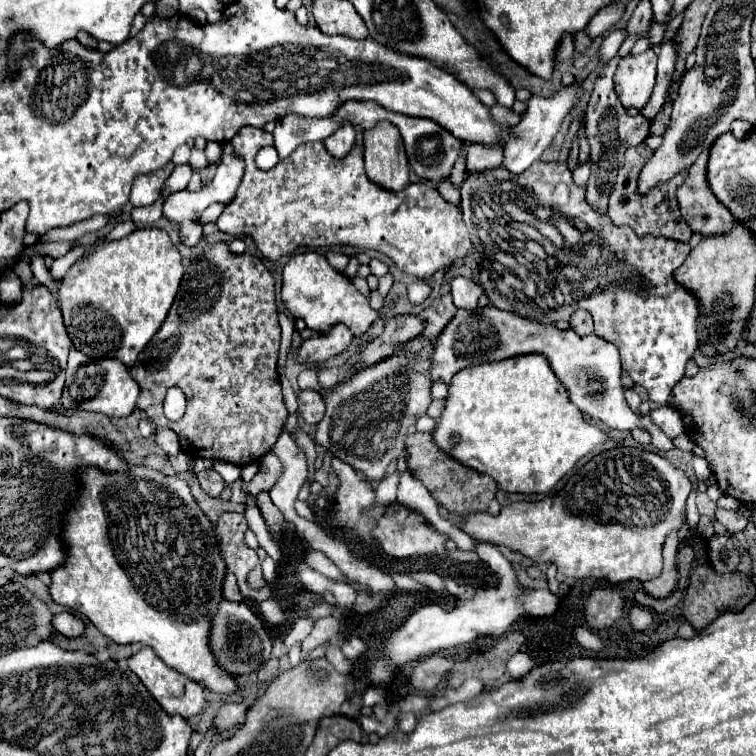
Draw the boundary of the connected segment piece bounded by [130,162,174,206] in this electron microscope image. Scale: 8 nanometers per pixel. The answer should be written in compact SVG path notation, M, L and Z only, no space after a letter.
M172 162L166 164L164 168L150 172L150 174L136 174L134 178L134 188L130 194L130 204L132 206L150 206L158 200L160 190L166 182L166 178L172 174Z

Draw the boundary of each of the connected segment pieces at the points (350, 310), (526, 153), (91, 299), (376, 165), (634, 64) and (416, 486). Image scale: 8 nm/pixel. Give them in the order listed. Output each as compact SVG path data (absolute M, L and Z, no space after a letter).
M318 252L296 254L288 260L282 272L282 302L294 318L302 318L314 332L330 332L332 326L346 324L354 336L360 338L380 316L380 312L370 306L368 298L354 288L352 280L334 270L326 256Z
M578 84L564 86L560 92L548 96L548 98L532 96L528 100L528 110L522 114L522 122L512 128L512 140L508 140L508 144L504 144L502 166L506 166L506 170L512 174L522 174L524 170L528 170L528 166L532 166L532 162L538 160L542 156L542 152L550 146L564 116L580 102L580 96L582 96L582 86L578 86Z
M140 228L120 240L96 246L92 254L72 266L70 274L60 280L58 288L58 304L72 344L86 356L116 358L122 364L132 366L142 348L152 340L166 320L166 314L178 294L182 274L182 256L166 230L160 228Z
M380 122L364 132L366 176L384 190L400 192L410 184L408 160L398 128L390 122Z
M648 50L638 56L624 56L614 76L616 94L622 106L642 110L652 94L654 76L656 76L654 50Z
M408 472L400 476L398 502L406 504L410 508L418 508L418 512L422 512L426 516L426 520L432 522L434 526L436 526L436 520L442 520L438 514L438 506L434 504L434 498L426 490L426 486Z

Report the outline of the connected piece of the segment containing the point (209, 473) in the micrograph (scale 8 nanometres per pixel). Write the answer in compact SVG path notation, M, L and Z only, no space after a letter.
M206 470L206 472L200 472L198 476L198 482L200 482L200 486L202 486L202 490L208 494L208 496L212 496L212 498L218 498L220 496L220 492L224 490L224 480L222 480L222 476L216 472L216 470Z

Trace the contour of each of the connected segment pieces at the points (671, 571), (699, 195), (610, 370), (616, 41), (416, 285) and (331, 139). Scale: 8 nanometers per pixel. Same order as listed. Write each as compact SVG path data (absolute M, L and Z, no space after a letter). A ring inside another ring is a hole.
M672 530L666 536L664 542L664 568L662 574L644 582L644 592L648 592L654 598L666 598L672 594L678 582L678 572L676 572L676 552L678 552L678 530Z
M704 152L704 156L692 164L686 180L676 190L678 208L692 232L702 236L730 234L734 228L734 216L716 200L716 196L712 196L712 192L708 192L706 164L708 152Z
M492 304L480 308L480 312L458 310L434 346L424 342L422 360L416 362L416 370L432 374L434 382L442 378L446 384L450 384L450 378L462 368L498 362L520 354L544 354L556 378L566 386L570 402L574 402L584 416L596 418L612 430L632 430L642 424L642 420L626 404L620 382L620 354L612 342L602 340L596 334L580 336L572 328L558 330L554 324L534 322L514 312L498 310ZM428 356L434 356L434 362L430 362Z
M614 30L614 32L610 32L610 34L604 38L602 46L600 46L600 60L602 60L602 62L612 60L612 58L616 56L620 44L624 42L624 38L626 38L626 36L624 36L624 30Z
M414 280L408 286L408 300L410 300L410 304L418 306L430 296L430 292L432 292L432 286L430 286L428 280Z
M350 122L340 124L338 130L324 140L324 148L328 150L328 154L336 158L342 158L344 154L348 154L352 146L354 146L354 128Z

